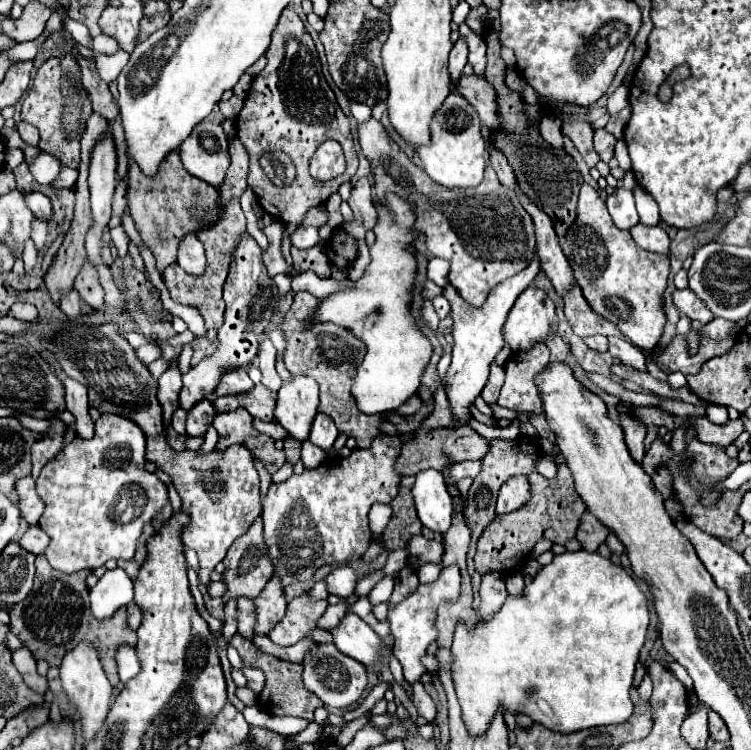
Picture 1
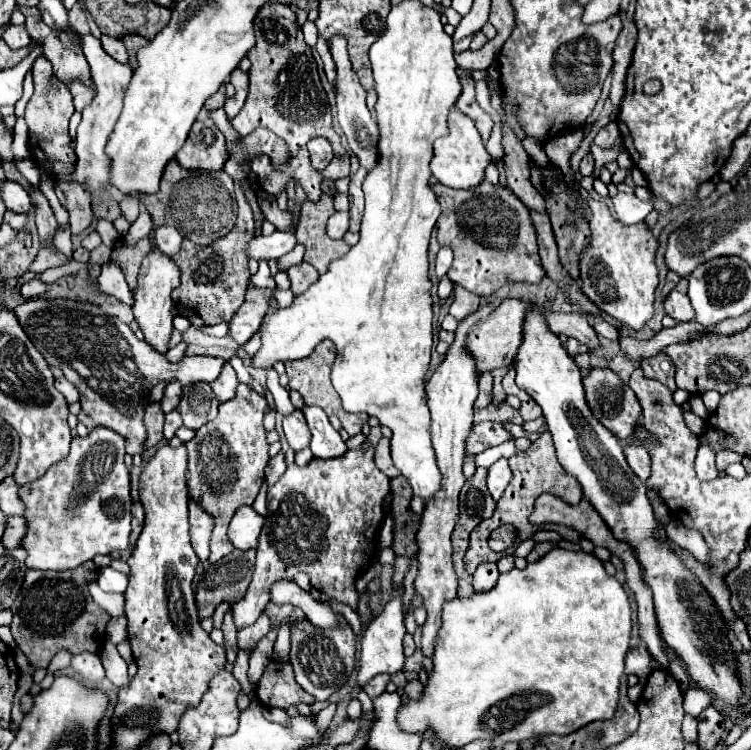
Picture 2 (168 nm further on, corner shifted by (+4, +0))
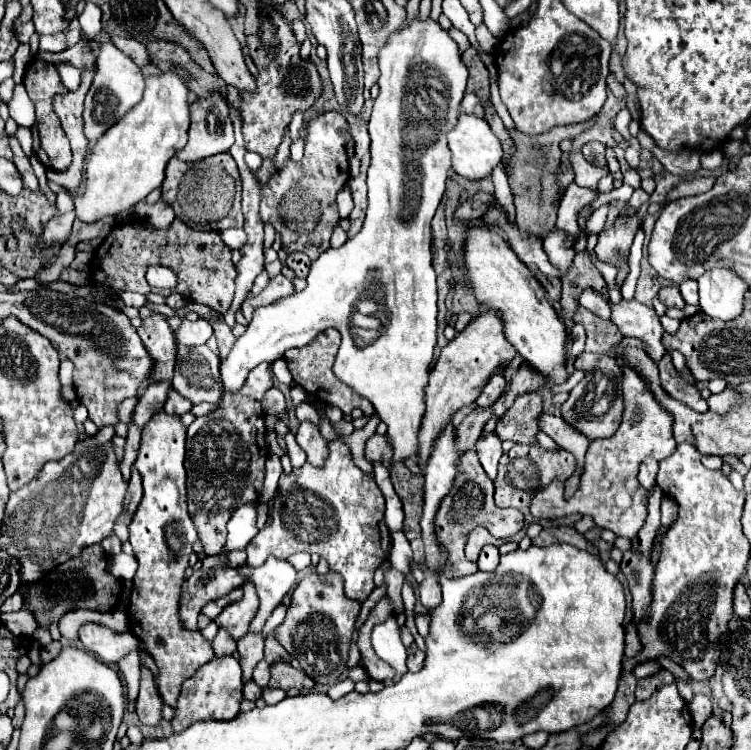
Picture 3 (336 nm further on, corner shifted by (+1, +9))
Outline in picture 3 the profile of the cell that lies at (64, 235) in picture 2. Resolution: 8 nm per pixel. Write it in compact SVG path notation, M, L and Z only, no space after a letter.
M60 189L58 195L56 195L56 207L60 213L66 213L66 211L72 211L72 193L66 191L66 189Z

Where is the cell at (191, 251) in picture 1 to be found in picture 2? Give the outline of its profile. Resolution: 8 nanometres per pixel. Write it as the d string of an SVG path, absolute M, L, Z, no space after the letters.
M159 226L155 230L155 242L161 248L161 252L165 252L167 256L177 256L181 252L183 236L171 226Z

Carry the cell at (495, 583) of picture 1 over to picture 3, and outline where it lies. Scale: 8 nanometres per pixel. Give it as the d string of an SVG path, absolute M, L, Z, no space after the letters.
M494 545L482 547L480 557L478 557L478 569L480 571L494 571L498 565L498 557L500 557L498 547L494 547Z

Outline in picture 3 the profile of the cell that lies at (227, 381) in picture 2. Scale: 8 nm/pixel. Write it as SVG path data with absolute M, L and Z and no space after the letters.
M218 321L218 323L214 323L214 325L212 325L212 329L214 329L214 335L216 335L216 339L218 339L220 357L226 357L226 355L230 353L230 349L232 349L232 343L234 343L236 339L234 339L234 335L232 335L230 327L228 327L224 321Z

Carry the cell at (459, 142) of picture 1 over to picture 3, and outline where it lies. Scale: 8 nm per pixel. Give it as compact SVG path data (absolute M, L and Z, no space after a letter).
M462 113L458 119L458 125L448 133L448 147L452 151L452 169L466 179L488 177L492 173L492 169L496 165L500 165L502 155L504 155L502 145L498 141L498 137L492 133L486 119L480 119L476 115L468 115L468 113Z

